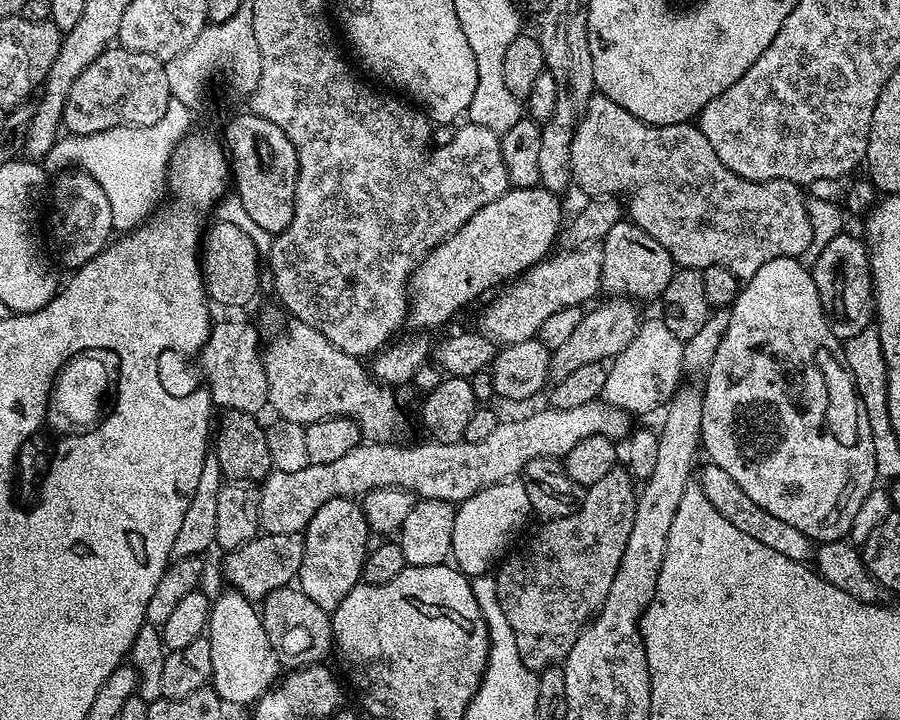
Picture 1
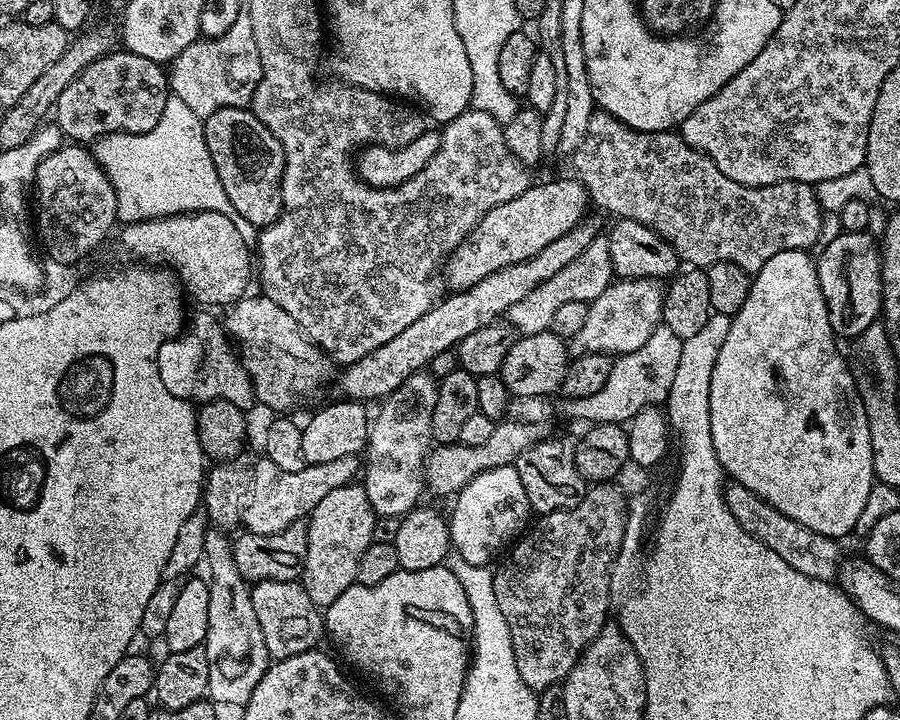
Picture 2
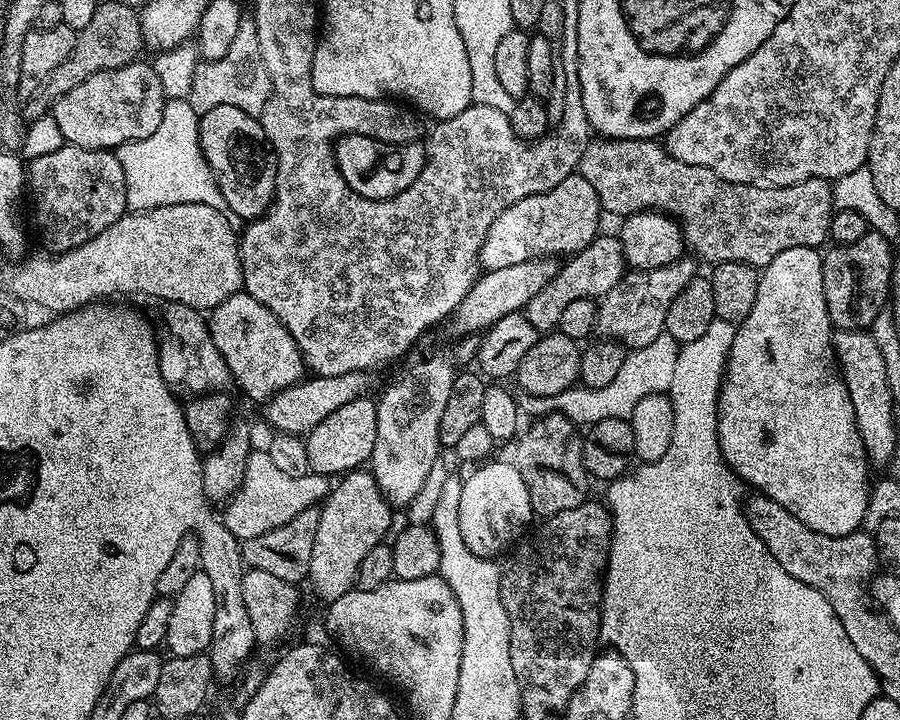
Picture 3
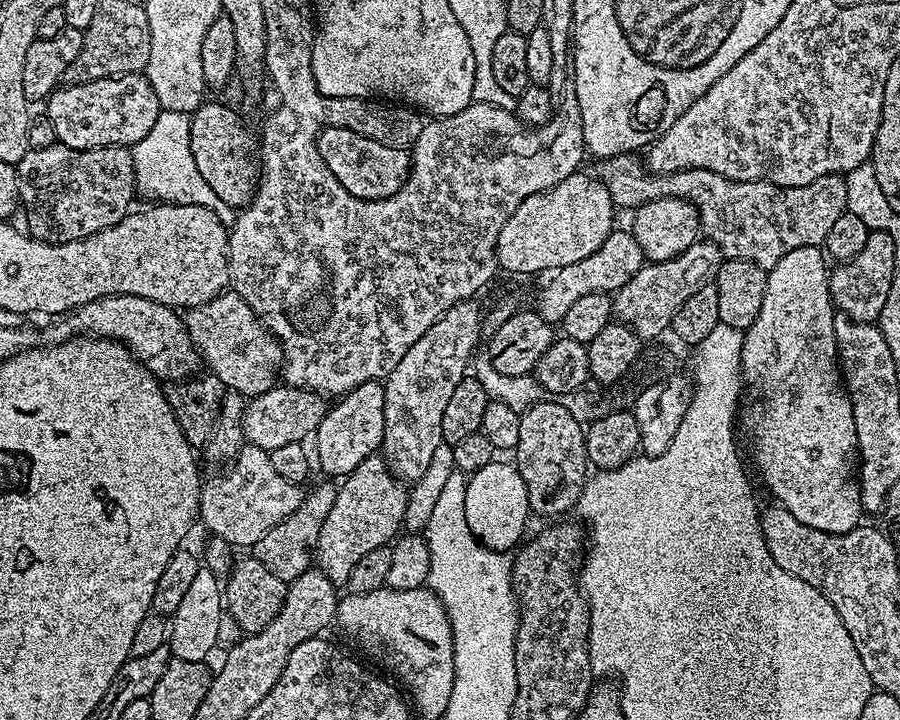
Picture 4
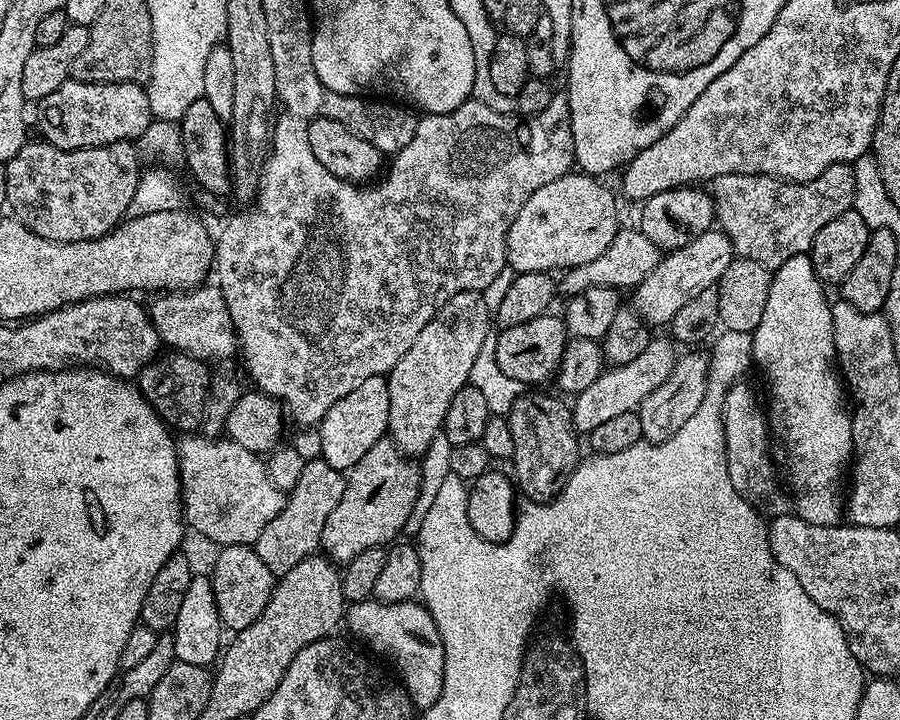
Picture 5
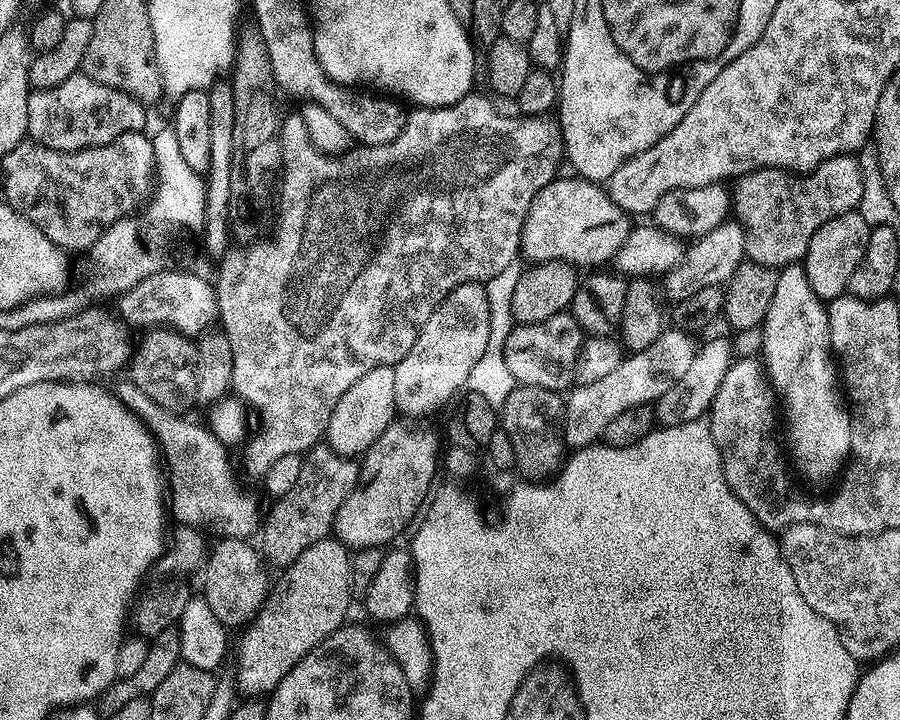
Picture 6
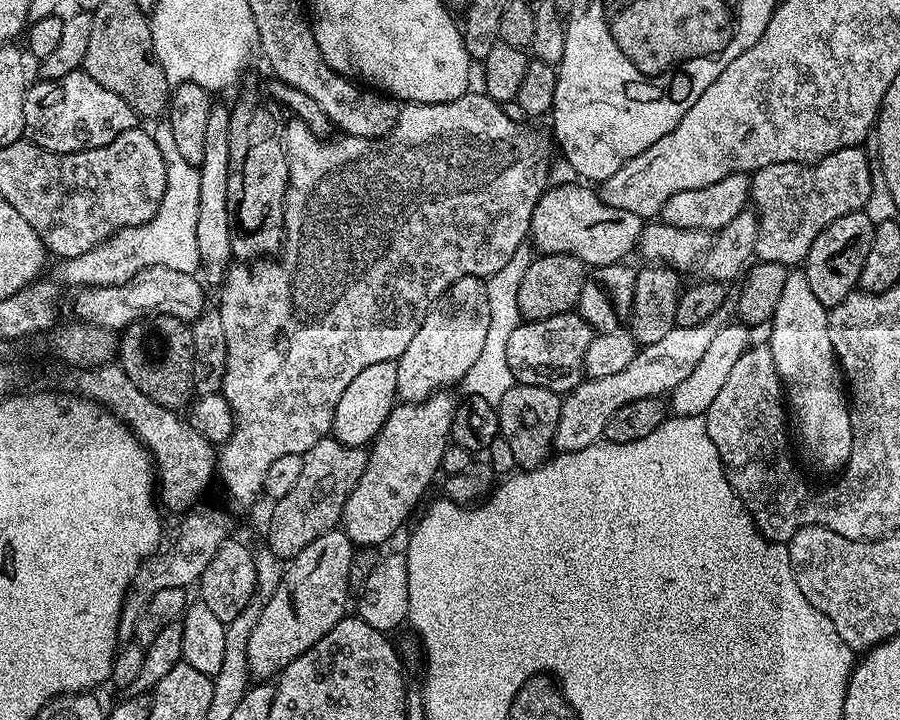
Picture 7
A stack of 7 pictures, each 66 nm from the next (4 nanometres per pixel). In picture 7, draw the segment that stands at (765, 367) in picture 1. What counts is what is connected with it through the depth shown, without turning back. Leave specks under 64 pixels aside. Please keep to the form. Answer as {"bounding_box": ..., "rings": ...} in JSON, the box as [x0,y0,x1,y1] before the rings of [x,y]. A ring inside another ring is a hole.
{"bounding_box":[766,271,852,473],"rings":[[[789,271],[782,296],[770,321],[772,333],[766,341],[783,387],[790,416],[796,419],[796,432],[804,452],[824,472],[839,473],[852,449],[852,413],[845,381],[838,371],[837,354],[830,342],[829,309],[818,302],[803,271]]]}

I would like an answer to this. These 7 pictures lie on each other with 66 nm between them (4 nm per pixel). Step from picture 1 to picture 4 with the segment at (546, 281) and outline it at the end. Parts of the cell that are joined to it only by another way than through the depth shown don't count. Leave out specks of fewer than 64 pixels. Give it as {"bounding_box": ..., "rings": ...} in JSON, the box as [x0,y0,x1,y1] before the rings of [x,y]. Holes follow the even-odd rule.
{"bounding_box":[538,230,645,325],"rings":[[[614,230],[606,238],[606,242],[602,242],[602,246],[598,250],[594,250],[594,254],[582,258],[582,262],[574,262],[570,266],[559,269],[553,275],[556,277],[540,292],[540,305],[538,305],[540,317],[547,324],[559,325],[566,318],[566,313],[570,311],[571,304],[578,302],[578,298],[583,298],[585,294],[617,292],[634,274],[638,274],[645,263],[642,246],[638,246],[631,231]]]}

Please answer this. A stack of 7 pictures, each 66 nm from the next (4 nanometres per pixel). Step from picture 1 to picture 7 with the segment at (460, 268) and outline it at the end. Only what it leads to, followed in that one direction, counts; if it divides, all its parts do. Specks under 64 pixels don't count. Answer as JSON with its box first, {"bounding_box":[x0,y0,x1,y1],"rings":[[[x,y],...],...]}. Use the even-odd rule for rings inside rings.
{"bounding_box":[530,183,643,268],"rings":[[[583,183],[558,184],[549,187],[538,198],[530,222],[530,244],[537,253],[570,254],[585,266],[612,268],[631,249],[637,247],[643,217],[610,206]]]}

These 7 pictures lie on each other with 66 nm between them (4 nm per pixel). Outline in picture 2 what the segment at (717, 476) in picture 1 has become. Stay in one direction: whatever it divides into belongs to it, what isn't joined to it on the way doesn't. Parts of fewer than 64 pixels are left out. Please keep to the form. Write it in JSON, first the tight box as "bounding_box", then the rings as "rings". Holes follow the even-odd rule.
{"bounding_box":[724,482,842,582],"rings":[[[735,482],[729,483],[725,487],[724,501],[730,514],[734,514],[738,526],[742,526],[742,530],[746,530],[746,534],[750,534],[754,538],[758,538],[758,542],[770,546],[770,550],[774,550],[774,554],[778,554],[778,558],[782,558],[782,562],[794,566],[794,570],[798,570],[798,574],[806,574],[810,578],[829,582],[837,579],[838,565],[841,563],[842,555],[840,556],[840,548],[836,545],[839,543],[833,537],[818,534],[814,530],[802,526],[802,522],[794,522],[794,518],[786,518],[786,514],[774,510],[774,506],[770,506],[770,502],[758,498],[758,494],[754,494],[754,490],[746,490],[746,486]]]}

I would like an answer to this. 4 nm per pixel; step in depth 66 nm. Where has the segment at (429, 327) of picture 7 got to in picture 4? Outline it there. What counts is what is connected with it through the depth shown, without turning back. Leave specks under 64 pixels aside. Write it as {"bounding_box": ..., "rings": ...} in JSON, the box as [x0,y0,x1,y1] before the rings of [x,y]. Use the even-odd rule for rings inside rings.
{"bounding_box":[382,299,482,482],"rings":[[[471,299],[450,306],[450,310],[446,310],[446,314],[439,316],[434,326],[430,326],[430,330],[426,330],[426,334],[422,334],[422,338],[418,338],[418,342],[414,342],[410,350],[406,350],[402,362],[398,362],[398,366],[394,366],[392,373],[383,381],[384,442],[382,455],[384,461],[388,463],[389,470],[401,482],[422,479],[431,470],[432,463],[436,460],[436,451],[444,444],[442,414],[446,410],[446,405],[450,403],[458,382],[462,382],[469,371],[470,361],[478,348],[476,343],[482,340],[482,308],[480,312],[476,303],[475,299]]]}

